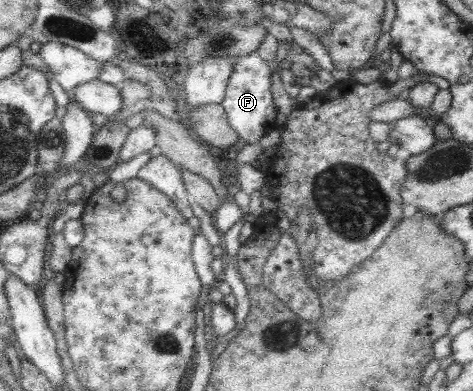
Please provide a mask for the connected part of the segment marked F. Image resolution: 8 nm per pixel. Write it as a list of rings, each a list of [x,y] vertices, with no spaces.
[[[255,52],[248,56],[236,57],[234,70],[227,80],[225,97],[221,105],[227,114],[229,125],[236,131],[240,141],[246,142],[248,145],[258,144],[264,135],[279,127],[271,77],[270,66]]]

